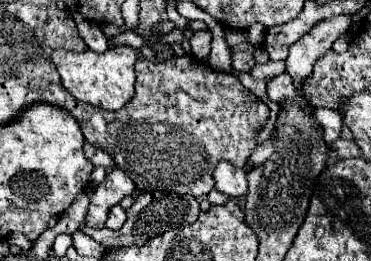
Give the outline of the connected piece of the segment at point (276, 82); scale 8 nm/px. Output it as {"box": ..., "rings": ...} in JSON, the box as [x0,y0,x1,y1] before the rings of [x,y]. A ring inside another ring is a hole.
{"box":[268,73,298,103],"rings":[[[282,73],[282,75],[278,75],[278,77],[274,77],[274,79],[268,81],[268,97],[270,97],[272,101],[280,103],[284,97],[296,99],[298,93],[296,93],[292,81],[288,81],[288,75]]]}

